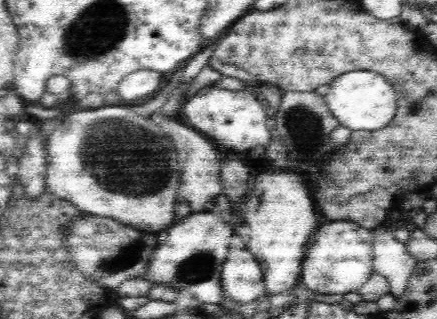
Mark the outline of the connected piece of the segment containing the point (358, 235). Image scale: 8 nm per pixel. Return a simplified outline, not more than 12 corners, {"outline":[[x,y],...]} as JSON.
{"outline":[[324,221],[299,283],[357,292],[374,270],[371,229]]}

